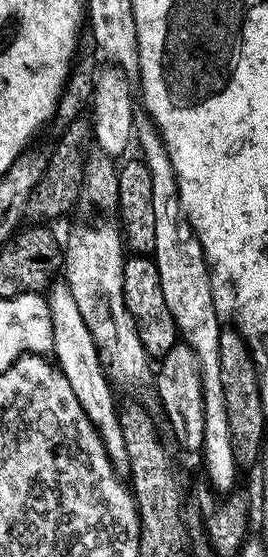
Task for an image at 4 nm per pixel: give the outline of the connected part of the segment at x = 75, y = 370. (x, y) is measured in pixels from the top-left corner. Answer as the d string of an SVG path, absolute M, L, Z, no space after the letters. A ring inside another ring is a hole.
M64 281L54 282L48 288L47 302L53 326L52 354L55 356L55 362L67 377L75 397L79 397L79 405L83 405L83 411L87 413L88 419L99 432L117 474L126 476L130 469L130 457L127 454L127 445L124 444L119 403L113 400L115 391L101 365L97 346L87 329L87 321L83 321L83 316L79 313L79 305L75 305L75 297L71 297L71 289Z

